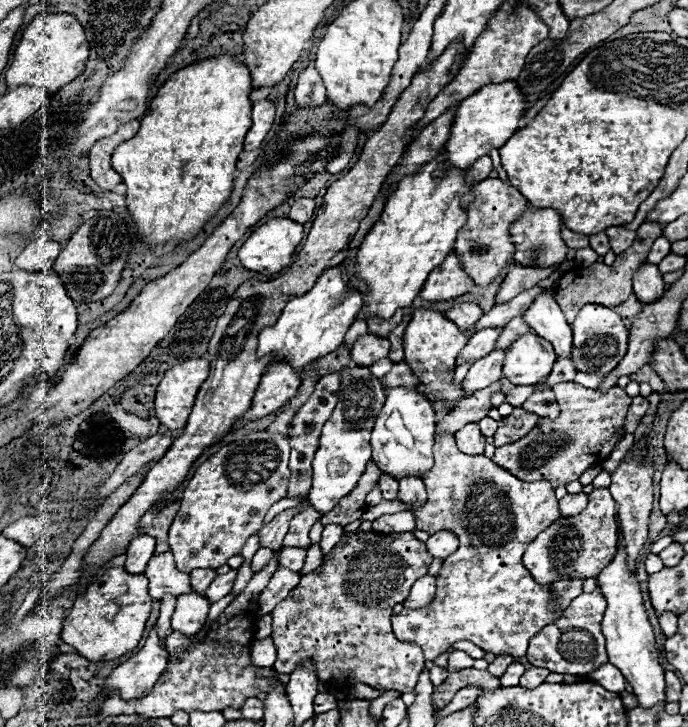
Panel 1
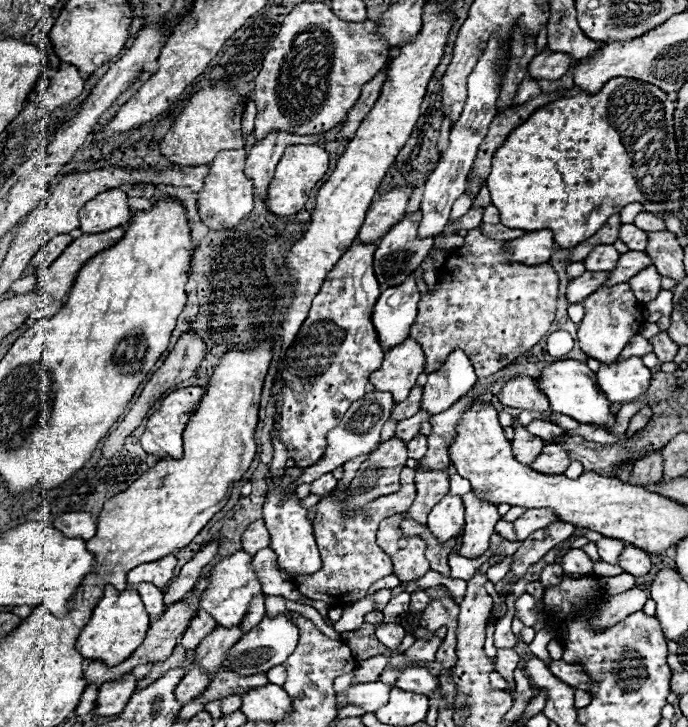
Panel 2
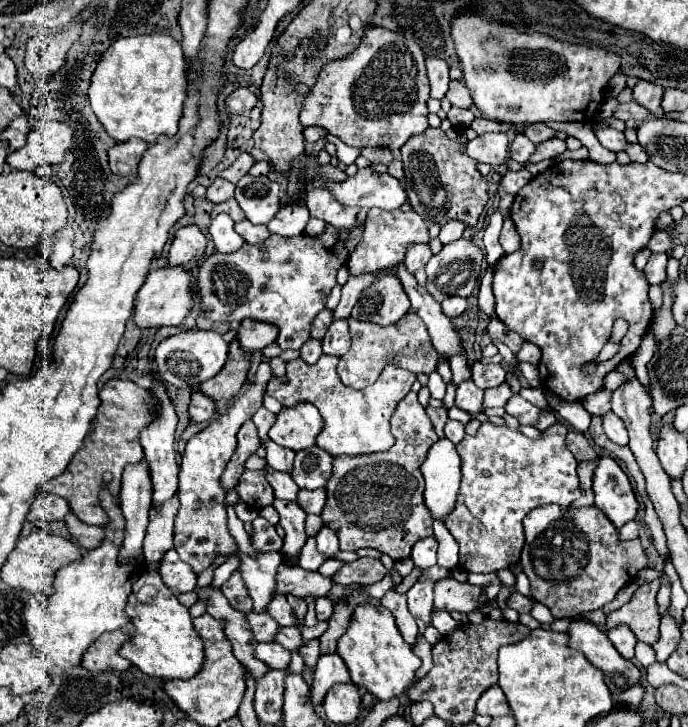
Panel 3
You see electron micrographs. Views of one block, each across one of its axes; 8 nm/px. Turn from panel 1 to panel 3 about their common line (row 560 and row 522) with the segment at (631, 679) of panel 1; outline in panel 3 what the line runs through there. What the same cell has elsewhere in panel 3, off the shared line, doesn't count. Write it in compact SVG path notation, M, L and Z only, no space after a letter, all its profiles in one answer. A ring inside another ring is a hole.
M602 456L598 460L592 476L592 490L594 506L598 506L616 528L622 528L626 522L636 518L638 500L632 492L628 476L614 458Z

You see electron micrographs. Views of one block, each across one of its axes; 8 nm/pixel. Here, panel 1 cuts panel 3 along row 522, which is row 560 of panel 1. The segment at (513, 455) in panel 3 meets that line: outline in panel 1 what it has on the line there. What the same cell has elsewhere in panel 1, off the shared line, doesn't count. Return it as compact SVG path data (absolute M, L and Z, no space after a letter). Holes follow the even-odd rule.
M444 434L436 438L434 444L434 468L422 476L428 492L428 500L424 506L414 510L416 528L424 532L452 530L460 538L460 548L448 556L438 572L436 580L436 598L426 608L408 610L402 608L400 614L392 616L392 628L400 642L414 642L424 650L426 660L434 660L442 652L446 652L454 642L468 640L492 654L510 654L524 656L528 648L528 640L544 628L544 624L552 624L558 620L562 612L556 612L558 604L550 600L550 586L540 586L534 582L532 574L522 564L522 554L528 544L544 530L548 524L560 518L558 500L548 482L524 482L512 476L508 470L494 464L484 454L468 456L462 454L452 434Z

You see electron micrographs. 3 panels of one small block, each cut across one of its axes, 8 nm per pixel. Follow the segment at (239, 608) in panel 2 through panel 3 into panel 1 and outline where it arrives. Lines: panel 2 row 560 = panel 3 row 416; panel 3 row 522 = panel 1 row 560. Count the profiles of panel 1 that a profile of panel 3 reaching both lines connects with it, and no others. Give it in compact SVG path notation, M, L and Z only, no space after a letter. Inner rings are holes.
M248 432L236 436L236 440L222 446L214 456L210 456L194 474L194 478L184 488L180 510L170 526L168 542L180 572L192 572L194 568L218 568L226 564L228 558L238 556L246 540L262 526L264 516L272 504L286 498L290 484L290 444L288 436L280 432Z

